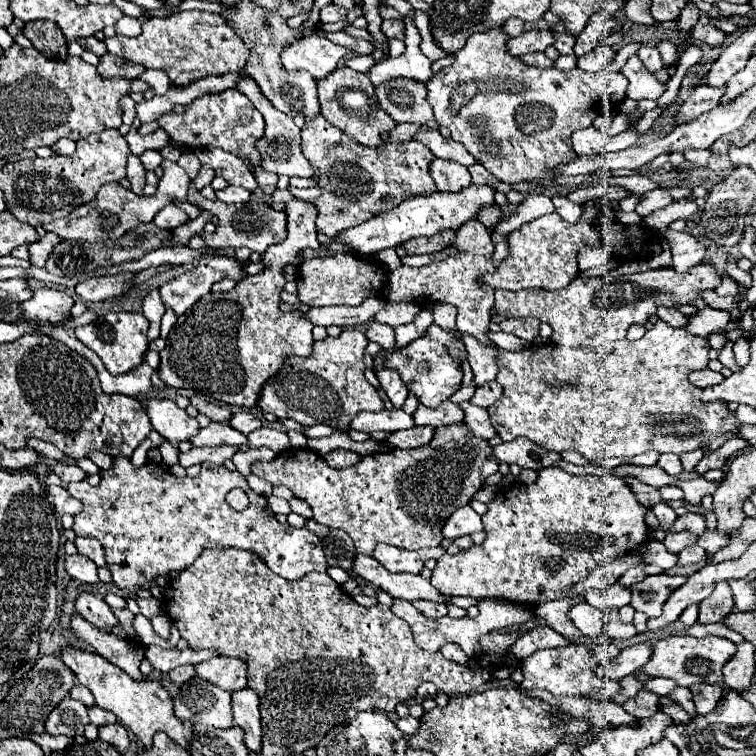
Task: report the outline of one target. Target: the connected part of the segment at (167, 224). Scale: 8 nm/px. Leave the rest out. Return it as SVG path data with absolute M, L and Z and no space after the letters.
M167 205L165 209L161 209L161 211L155 215L153 223L155 223L159 229L173 231L175 227L183 225L187 219L189 219L189 217L187 217L187 213L185 213L185 211L181 211L181 209L179 209L179 207L175 207L175 205Z

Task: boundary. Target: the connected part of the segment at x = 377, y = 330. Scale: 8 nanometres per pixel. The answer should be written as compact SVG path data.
M373 321L369 325L369 329L365 331L365 337L369 341L379 343L383 349L391 349L395 345L395 331L393 331L393 327L383 325L383 323L377 323L377 321Z

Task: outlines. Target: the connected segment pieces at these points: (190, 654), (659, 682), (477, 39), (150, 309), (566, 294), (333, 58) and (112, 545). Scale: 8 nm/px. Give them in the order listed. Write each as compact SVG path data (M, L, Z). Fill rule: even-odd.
M145 647L145 659L153 665L153 669L159 669L161 673L169 673L171 669L179 665L195 665L201 661L207 661L209 657L217 657L215 651L203 649L203 651L193 651L193 649L161 649L161 647Z
M649 679L645 683L645 689L657 693L657 695L669 695L673 689L677 687L675 681L669 681L669 679Z
M495 27L495 29L489 29L489 31L483 31L483 33L473 33L469 39L467 39L467 45L463 49L459 49L455 53L455 63L441 69L437 75L433 75L425 85L427 85L427 101L429 105L433 107L435 111L435 121L437 125L441 127L447 127L451 131L451 139L461 143L473 157L477 157L477 161L493 175L497 177L501 183L507 183L507 185L515 185L515 183L537 183L537 187L541 189L549 189L555 179L555 175L549 175L551 169L559 167L559 165L565 165L567 161L573 161L575 151L571 147L571 135L573 131L577 129L585 129L585 127L591 127L595 117L599 115L599 111L603 107L615 107L619 105L619 101L625 97L625 87L627 87L627 81L623 75L615 73L615 81L613 79L597 79L597 73L585 73L585 71L579 71L579 69L571 69L571 71L559 71L559 69L537 69L537 67L529 67L529 65L523 65L523 61L519 57L511 57L507 53L507 41L509 37L503 33L503 29Z
M153 289L142 301L142 313L149 321L149 331L147 331L147 339L149 343L155 341L159 337L159 325L161 325L161 317L165 313L165 305L161 301L159 289Z
M695 265L685 273L677 273L675 269L655 269L645 273L633 273L633 275L601 275L601 277L585 277L579 275L575 281L571 281L567 287L559 291L537 291L537 289L521 289L521 291L503 291L495 289L495 309L507 317L535 317L541 323L549 323L553 327L553 343L565 345L565 347L599 347L617 339L623 339L627 335L627 329L631 323L645 325L649 315L657 311L659 305L673 307L675 303L689 303L697 299L699 291L705 289L701 285L719 285L721 277L715 273L713 265Z
M311 35L311 37L303 37L299 43L287 47L281 55L281 61L287 71L305 69L315 79L321 79L321 77L329 75L331 71L335 71L339 61L351 53L353 51L349 47L335 45L329 39L319 37L319 35Z
M113 457L113 467L101 469L99 477L101 483L97 487L91 487L87 481L67 485L67 491L83 503L83 511L75 515L73 531L77 535L93 537L101 541L105 549L107 567L113 575L113 581L121 589L139 589L143 583L153 581L159 575L167 575L171 571L183 571L193 565L193 561L201 555L203 549L237 547L237 549L257 553L257 557L261 557L273 573L291 581L301 579L311 571L327 569L321 541L307 527L295 529L289 523L279 523L275 519L275 513L267 507L267 499L251 491L247 479L237 469L229 471L225 465L215 465L211 461L205 461L197 477L187 477L187 475L175 477L153 461L147 461L145 465L137 467L131 463L129 457ZM237 487L249 491L249 507L245 511L235 511L225 501L225 495Z

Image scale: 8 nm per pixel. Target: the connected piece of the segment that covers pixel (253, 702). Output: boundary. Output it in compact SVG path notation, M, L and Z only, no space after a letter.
M241 689L233 693L233 723L245 731L245 745L251 753L261 749L261 721L259 721L259 697L253 689Z

